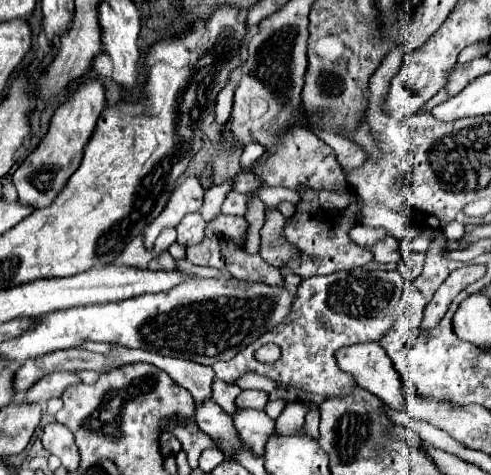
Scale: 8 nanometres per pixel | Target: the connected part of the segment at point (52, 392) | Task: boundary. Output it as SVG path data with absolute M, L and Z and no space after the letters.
M70 371L50 373L42 377L38 383L34 383L34 387L28 389L28 395L24 401L26 403L46 403L52 397L60 397L62 391L74 383L80 383L76 373L70 373Z

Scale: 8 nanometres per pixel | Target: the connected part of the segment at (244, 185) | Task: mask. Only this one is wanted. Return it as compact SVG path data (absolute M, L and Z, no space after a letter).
M238 173L232 181L232 189L234 191L240 191L240 193L246 193L250 189L258 187L258 179L254 173Z

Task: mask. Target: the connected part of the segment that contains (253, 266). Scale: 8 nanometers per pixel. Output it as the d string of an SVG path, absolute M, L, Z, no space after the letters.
M222 243L222 255L226 255L226 269L234 279L272 283L274 287L284 285L280 269L270 267L260 259L260 255L246 253L244 247L230 247L230 243Z

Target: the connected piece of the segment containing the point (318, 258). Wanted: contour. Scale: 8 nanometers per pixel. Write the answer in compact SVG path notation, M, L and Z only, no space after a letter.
M298 191L302 195L302 203L296 207L296 213L286 219L286 227L282 235L302 251L302 259L290 261L288 269L300 277L312 275L330 275L334 271L350 271L354 267L366 265L372 261L372 253L368 249L358 247L348 237L350 227L360 223L360 197L352 191L332 193L332 191Z

